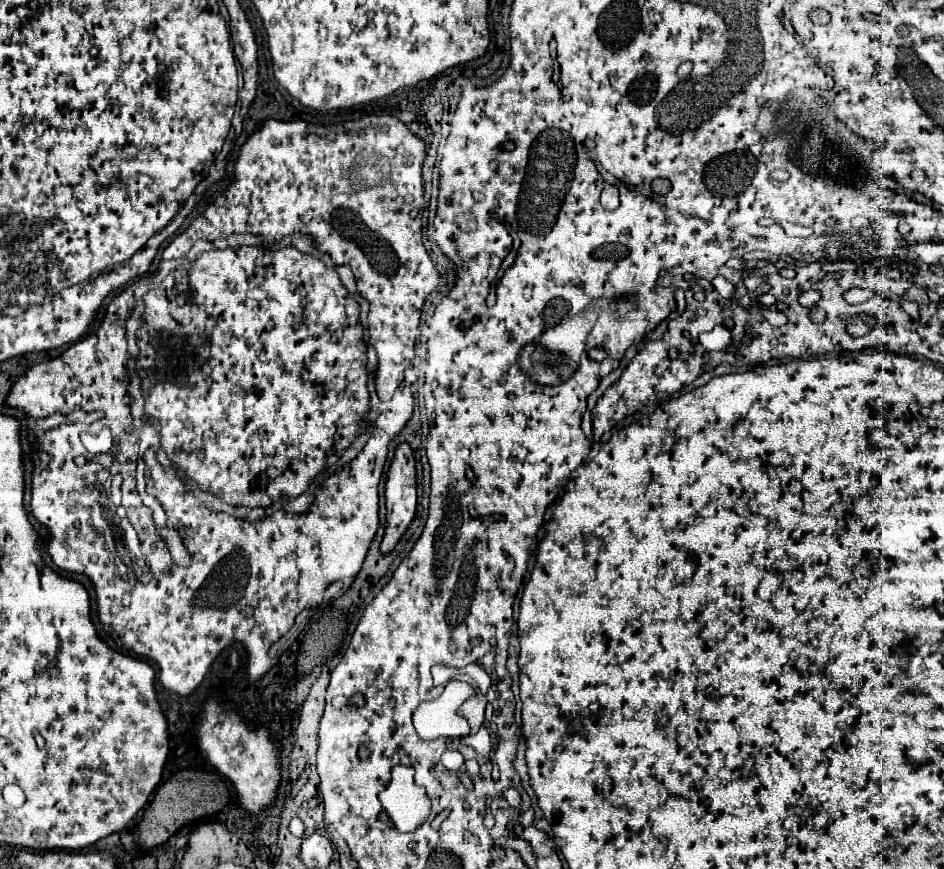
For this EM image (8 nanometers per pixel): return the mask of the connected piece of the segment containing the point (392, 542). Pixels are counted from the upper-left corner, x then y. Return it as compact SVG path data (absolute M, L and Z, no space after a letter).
M406 442L396 448L386 476L386 510L388 524L380 552L390 554L416 514L416 468L414 456Z

